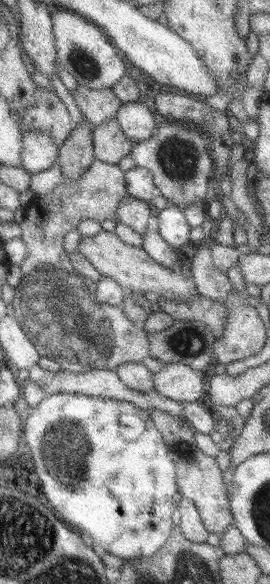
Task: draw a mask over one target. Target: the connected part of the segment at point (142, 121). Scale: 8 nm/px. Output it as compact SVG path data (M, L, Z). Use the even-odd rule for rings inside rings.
M124 103L116 116L122 132L135 143L149 140L158 130L157 118L147 104Z

